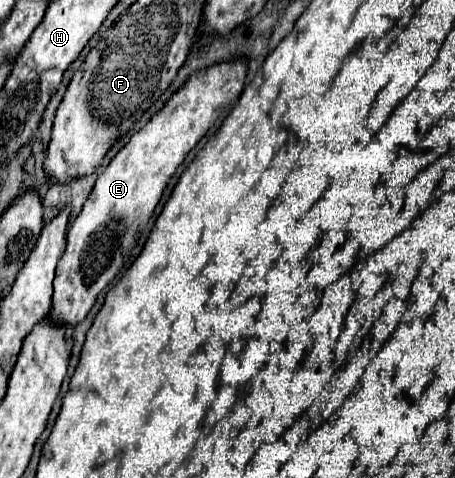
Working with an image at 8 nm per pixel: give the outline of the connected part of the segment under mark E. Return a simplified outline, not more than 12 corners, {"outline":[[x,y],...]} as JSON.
{"outline":[[194,73],[102,171],[68,231],[50,321],[76,327],[178,165],[240,97]]}

